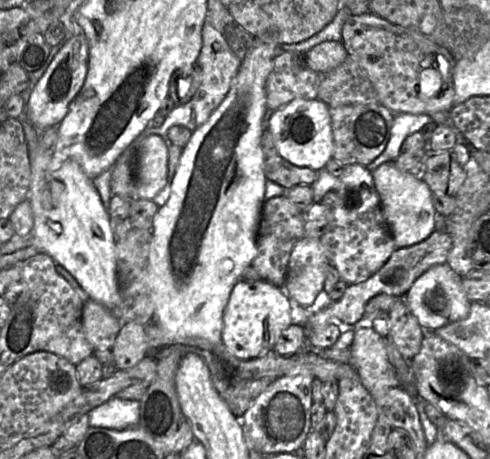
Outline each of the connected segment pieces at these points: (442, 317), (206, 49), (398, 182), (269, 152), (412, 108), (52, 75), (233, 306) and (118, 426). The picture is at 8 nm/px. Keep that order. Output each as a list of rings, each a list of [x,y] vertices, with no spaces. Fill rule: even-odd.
[[[448,264],[430,267],[416,279],[403,299],[425,331],[434,331],[451,322],[464,319],[471,306],[463,288],[462,277]]]
[[[207,15],[202,26],[201,34],[202,46],[196,61],[196,64],[202,71],[199,88],[188,102],[176,106],[171,112],[169,112],[161,126],[156,128],[147,126],[136,140],[141,141],[148,135],[157,134],[161,136],[166,143],[165,137],[167,137],[167,131],[174,125],[184,126],[193,132],[206,122],[227,95],[231,83],[240,67],[241,59],[239,59],[231,50],[224,34],[216,30],[209,21],[207,21]]]
[[[393,161],[378,166],[372,171],[372,175],[380,200],[380,209],[396,248],[419,243],[437,230],[439,215],[433,205],[432,191],[421,178],[400,171]]]
[[[268,130],[262,132],[261,148],[267,180],[290,189],[297,185],[312,185],[317,179],[318,171],[308,167],[297,167],[281,157]]]
[[[371,12],[351,14],[342,28],[347,55],[370,79],[379,103],[393,114],[430,114],[454,106],[453,71],[457,60],[451,52],[412,28],[390,23]]]
[[[82,33],[71,37],[50,62],[42,77],[28,91],[23,119],[39,132],[59,125],[84,85],[88,72],[88,56],[87,38]]]
[[[238,281],[223,313],[221,343],[227,352],[240,359],[251,360],[268,354],[280,334],[292,324],[291,300],[283,288],[267,281]]]
[[[115,396],[88,414],[90,427],[121,430],[139,425],[140,402]]]

